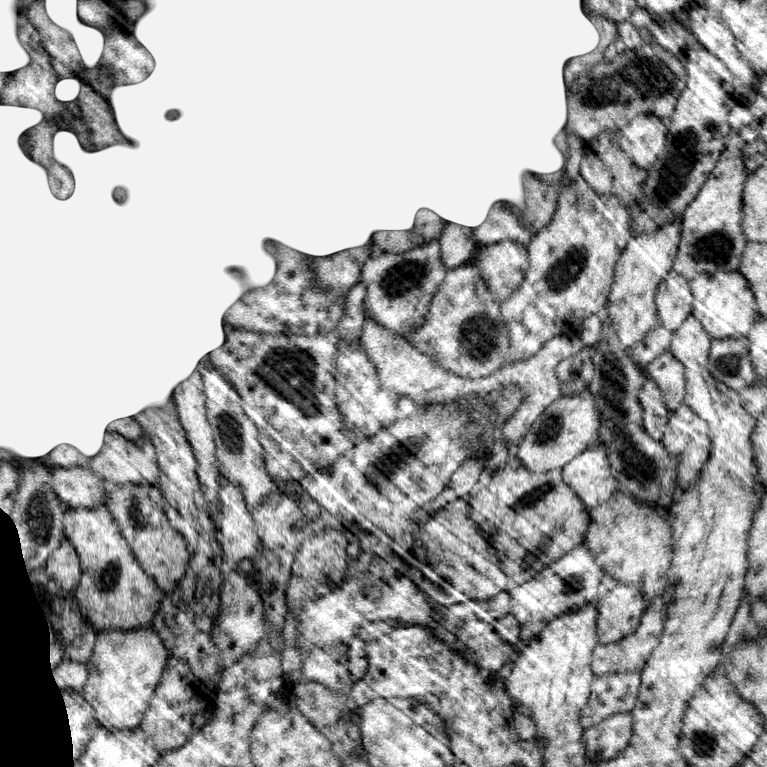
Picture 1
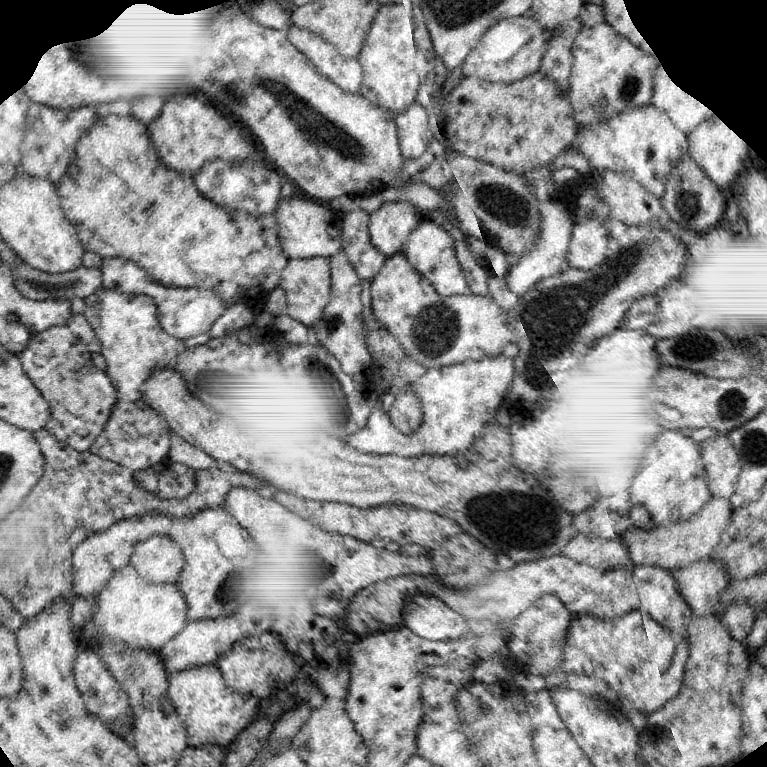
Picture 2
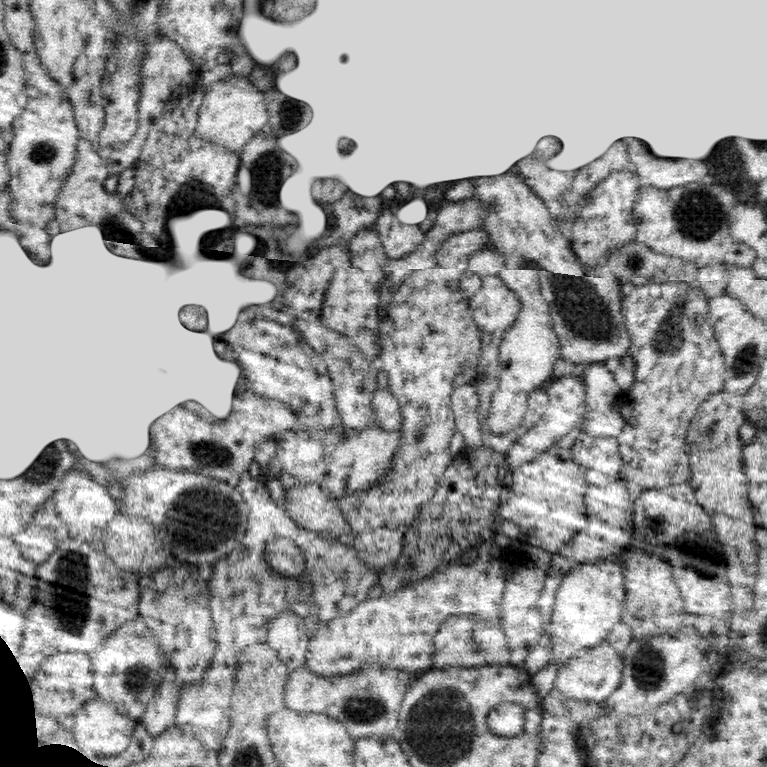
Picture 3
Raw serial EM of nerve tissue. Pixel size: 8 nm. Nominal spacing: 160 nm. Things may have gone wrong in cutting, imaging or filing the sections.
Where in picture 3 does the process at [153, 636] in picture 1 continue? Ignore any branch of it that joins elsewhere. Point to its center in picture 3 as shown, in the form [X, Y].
[65, 682]

